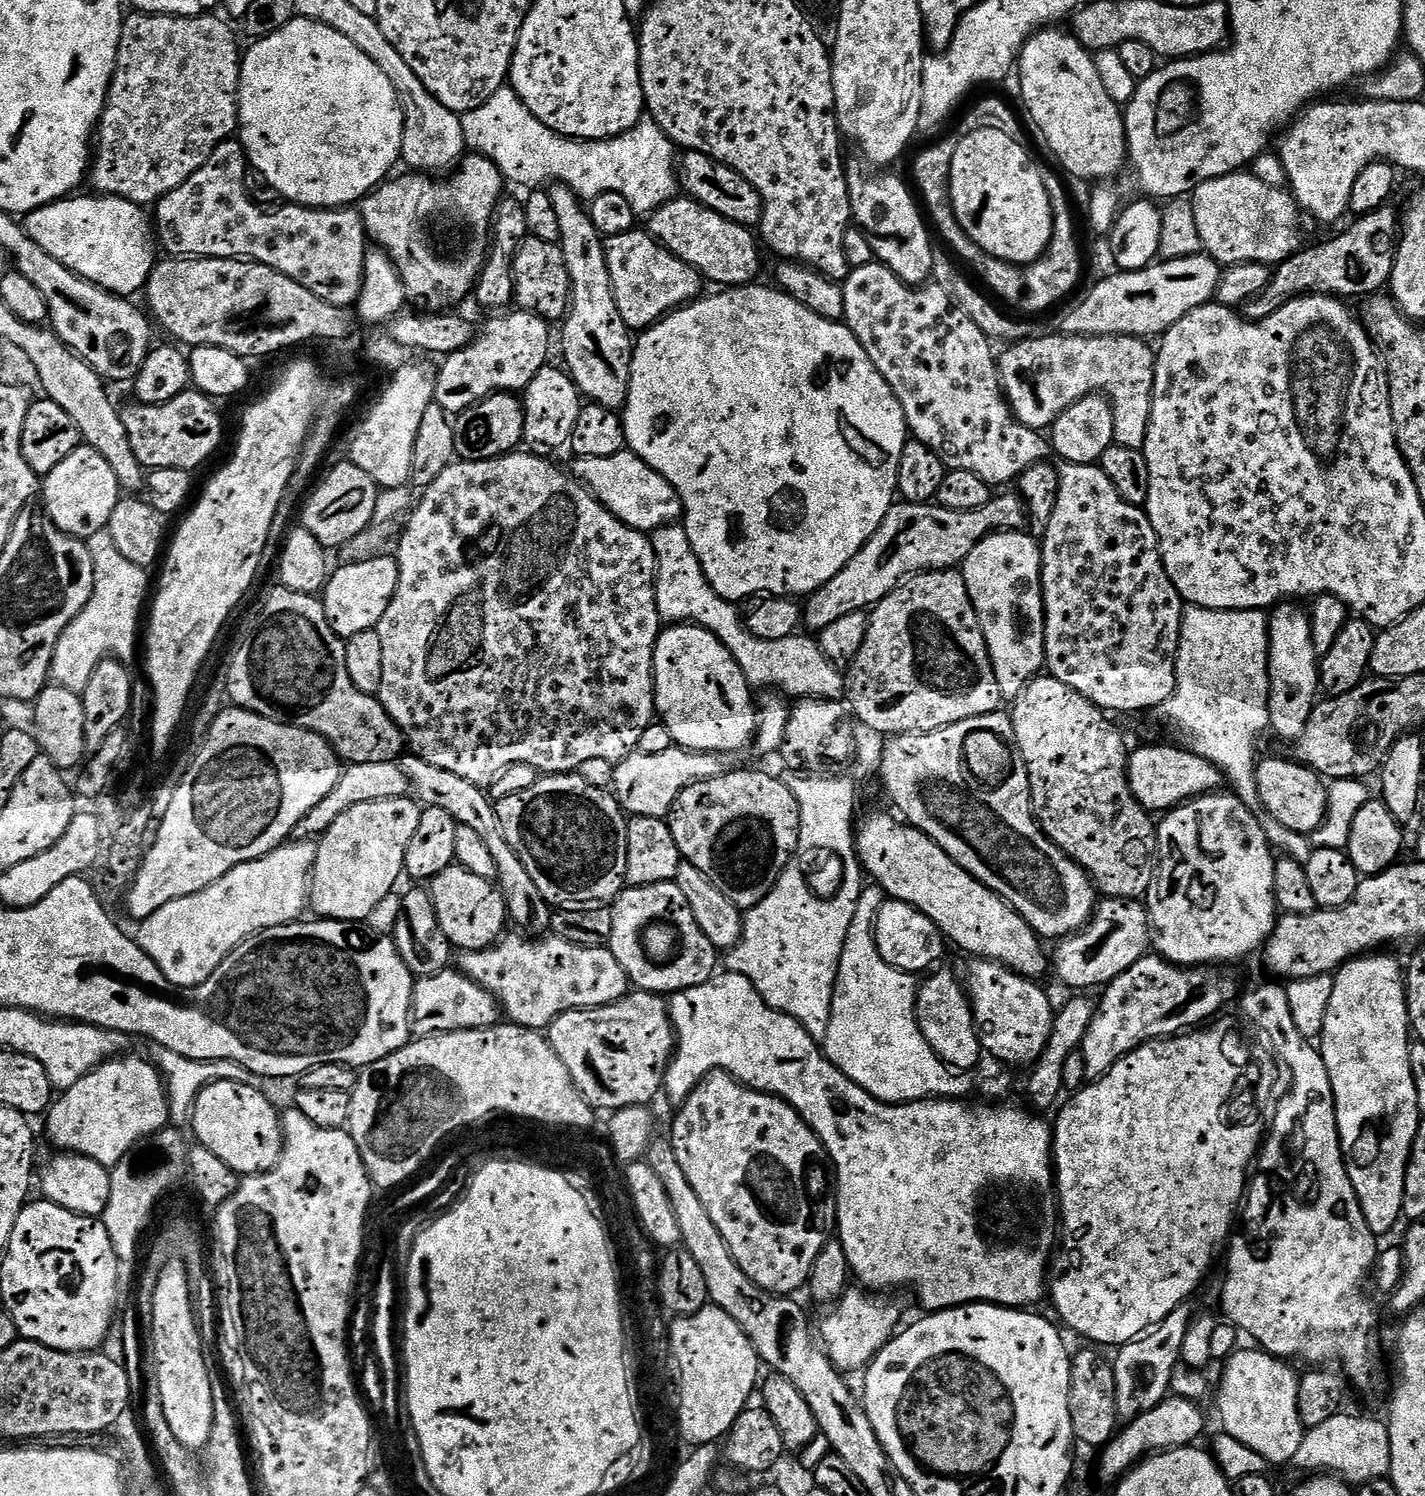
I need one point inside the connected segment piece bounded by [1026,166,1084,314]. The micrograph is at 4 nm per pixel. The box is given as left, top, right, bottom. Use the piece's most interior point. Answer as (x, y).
(1056, 273)

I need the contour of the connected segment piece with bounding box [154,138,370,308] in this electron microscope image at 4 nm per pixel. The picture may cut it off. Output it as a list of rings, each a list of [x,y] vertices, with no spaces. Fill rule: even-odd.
[[[239,139],[222,141],[212,151],[212,157],[200,167],[178,190],[170,190],[154,205],[154,229],[158,244],[172,258],[207,258],[209,260],[234,260],[247,258],[258,264],[265,264],[286,278],[294,278],[310,294],[318,294],[334,306],[352,308],[360,291],[360,280],[364,277],[364,255],[368,253],[370,241],[364,230],[364,219],[355,207],[306,208],[303,204],[285,203],[285,208],[263,212],[248,197],[244,189],[244,175],[250,172],[250,165]]]

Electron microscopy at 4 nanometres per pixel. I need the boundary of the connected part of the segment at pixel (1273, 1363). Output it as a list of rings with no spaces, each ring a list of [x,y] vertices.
[[[1252,1348],[1245,1352],[1237,1350],[1223,1361],[1220,1384],[1218,1380],[1220,1412],[1224,1415],[1222,1428],[1238,1438],[1238,1442],[1250,1446],[1250,1450],[1258,1450],[1269,1465],[1287,1465],[1298,1454],[1306,1431],[1298,1408],[1301,1377],[1281,1357]]]

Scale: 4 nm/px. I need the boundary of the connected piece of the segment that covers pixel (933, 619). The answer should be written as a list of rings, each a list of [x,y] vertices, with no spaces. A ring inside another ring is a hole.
[[[960,570],[918,572],[876,603],[868,616],[862,650],[846,669],[846,704],[859,723],[861,720],[884,738],[905,736],[907,732],[933,732],[1001,707],[990,650]]]

